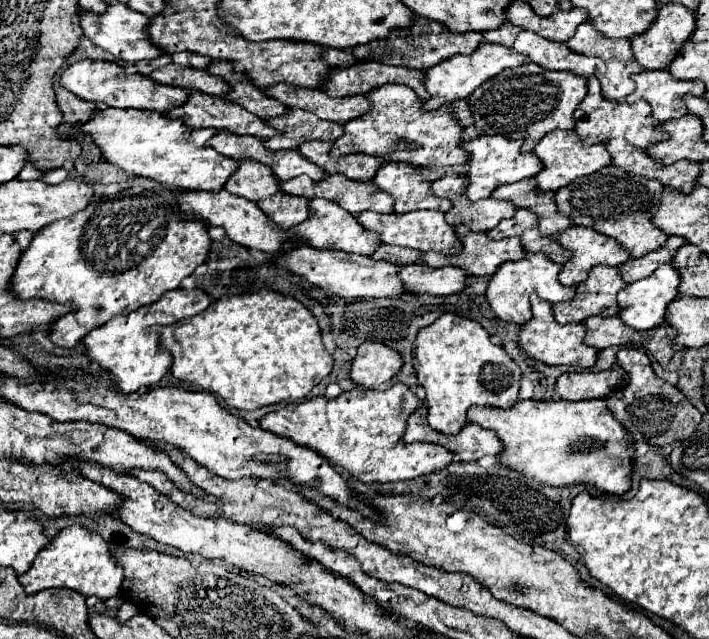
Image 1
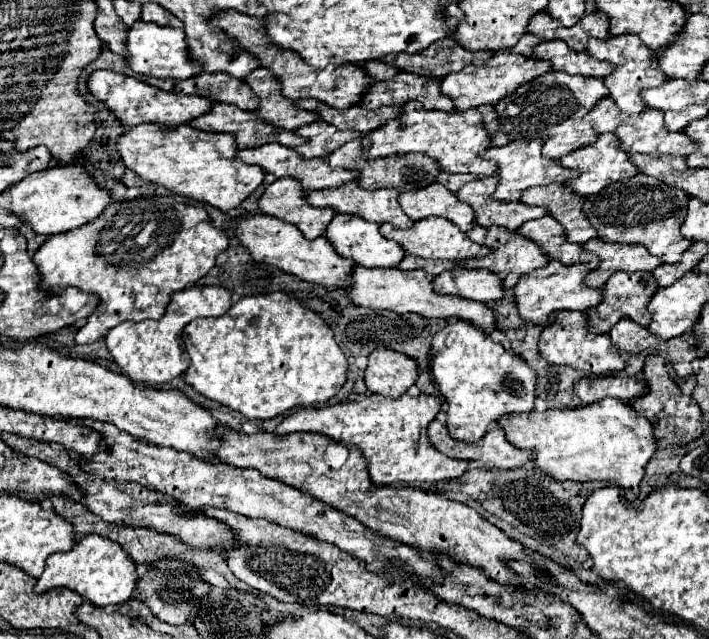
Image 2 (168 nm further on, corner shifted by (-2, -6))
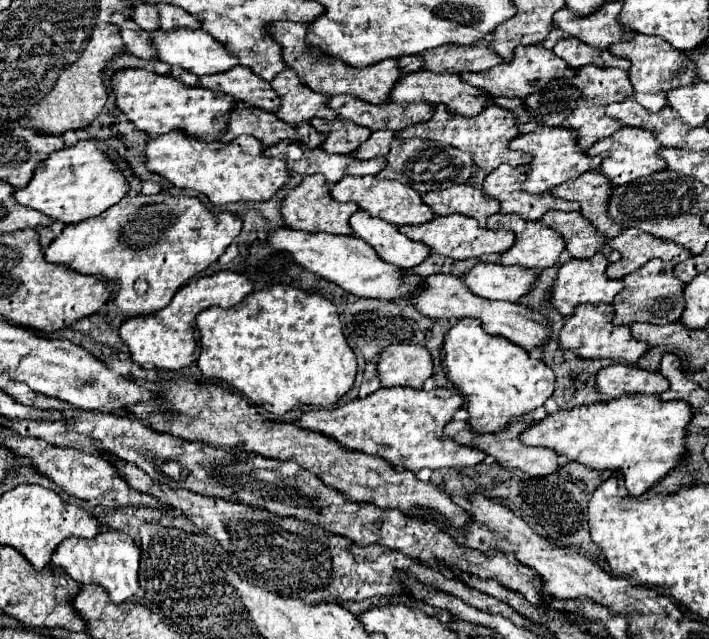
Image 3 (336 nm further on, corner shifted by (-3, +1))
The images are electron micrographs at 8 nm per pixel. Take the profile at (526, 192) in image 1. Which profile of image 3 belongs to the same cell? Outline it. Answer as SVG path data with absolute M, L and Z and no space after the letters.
M586 172L572 182L564 182L564 186L556 186L556 190L550 192L558 198L579 202L580 214L588 218L606 238L614 238L622 232L622 224L612 220L608 214L608 200L614 192L614 186L603 174Z

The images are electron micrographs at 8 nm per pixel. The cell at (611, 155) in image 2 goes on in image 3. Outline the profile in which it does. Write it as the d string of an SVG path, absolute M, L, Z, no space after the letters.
M624 126L612 136L612 142L610 156L602 162L600 172L608 176L614 186L636 182L642 176L666 168L666 162L658 156L662 144L648 130Z

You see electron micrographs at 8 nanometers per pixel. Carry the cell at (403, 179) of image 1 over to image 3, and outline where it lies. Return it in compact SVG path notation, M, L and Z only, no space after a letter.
M456 184L448 190L436 190L422 196L424 204L428 204L438 216L448 214L464 214L478 220L478 224L484 228L488 218L496 212L500 212L500 202L496 198L486 196L480 188L474 188L470 184Z

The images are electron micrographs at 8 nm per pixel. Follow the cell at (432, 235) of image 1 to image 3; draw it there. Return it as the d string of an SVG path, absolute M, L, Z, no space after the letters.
M460 214L440 216L440 218L434 218L432 222L420 224L420 226L400 226L400 232L404 236L408 236L410 240L424 242L426 246L432 248L434 254L448 256L452 260L480 258L484 254L504 254L514 244L512 230L488 230L488 228L480 228L474 218L460 216Z

